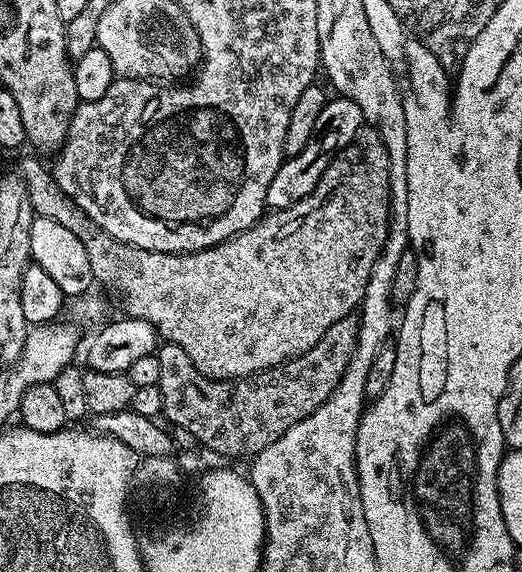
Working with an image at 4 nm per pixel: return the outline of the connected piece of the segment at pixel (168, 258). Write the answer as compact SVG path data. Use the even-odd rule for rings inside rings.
M362 126L355 134L355 138L343 149L327 166L323 178L311 190L307 198L295 202L289 208L278 208L270 211L261 217L253 227L243 230L238 236L232 236L229 240L223 241L210 248L204 248L198 252L181 252L181 253L157 253L155 250L137 249L133 245L124 244L117 241L110 234L105 233L87 216L79 206L55 182L53 173L48 163L44 164L41 160L36 160L33 156L25 156L21 160L21 169L19 175L22 182L27 186L27 194L31 198L31 206L36 215L43 218L52 218L53 221L59 222L66 230L71 230L79 242L83 242L83 250L87 250L87 262L91 262L93 279L98 285L106 284L109 288L114 288L121 295L121 304L125 307L124 315L126 317L142 320L151 325L157 332L158 337L164 343L179 346L187 358L203 374L212 380L239 380L243 376L250 376L256 372L262 372L268 368L276 368L279 364L284 364L286 360L294 360L297 356L302 356L339 318L354 315L358 311L363 294L367 290L367 278L371 278L371 266L380 258L381 251L385 245L385 239L389 233L389 163L387 162L387 146L383 146L383 138L374 128Z

